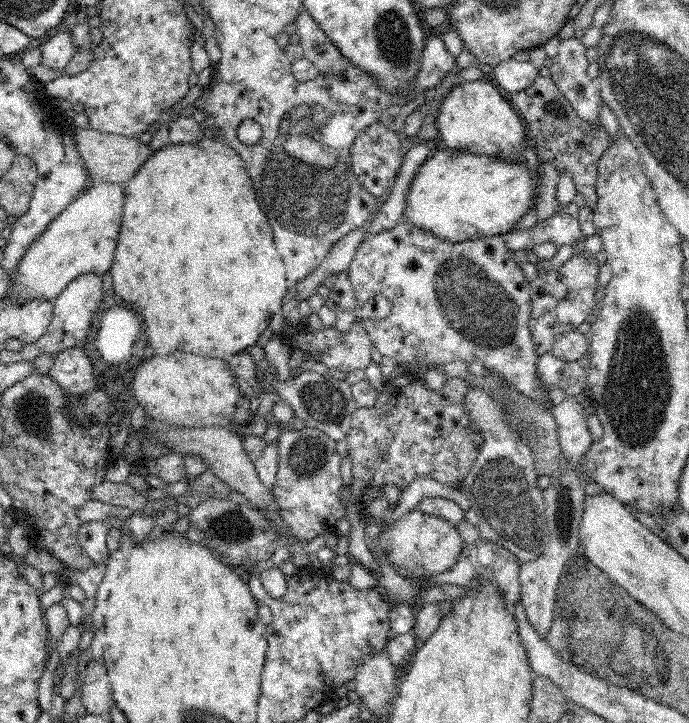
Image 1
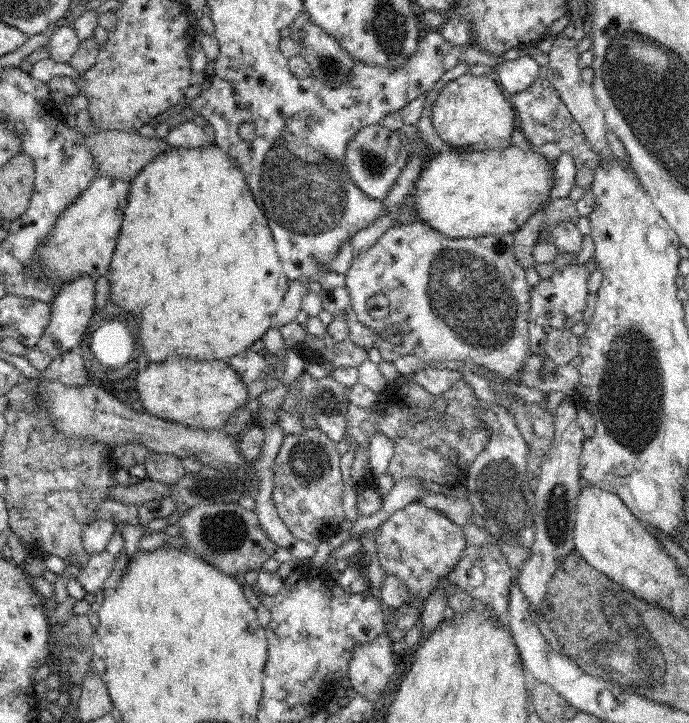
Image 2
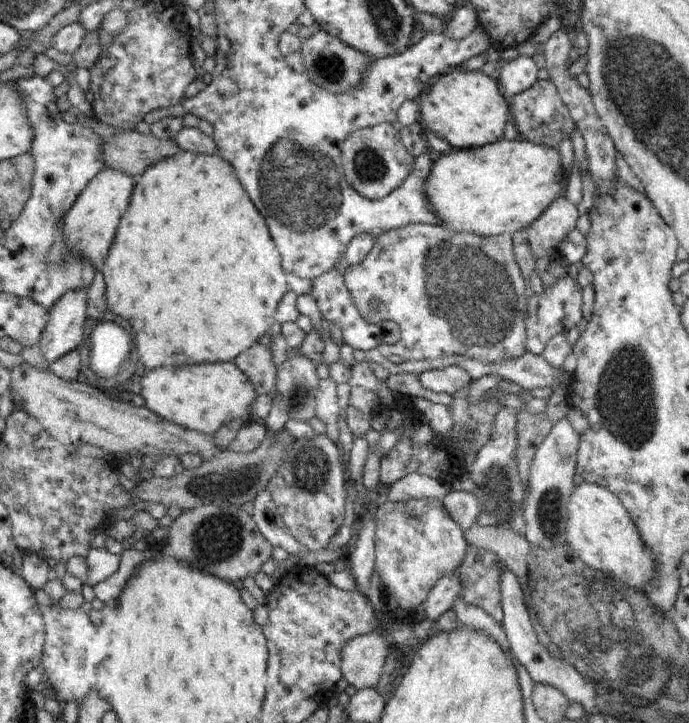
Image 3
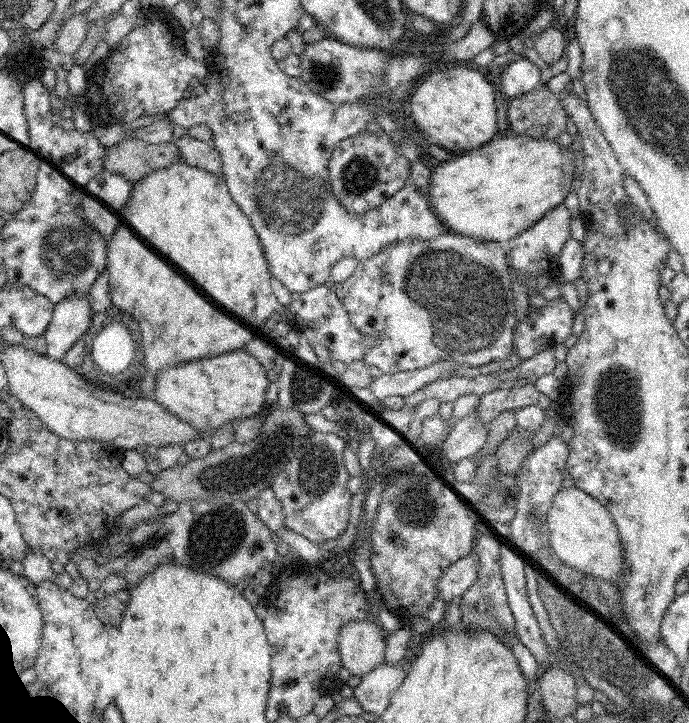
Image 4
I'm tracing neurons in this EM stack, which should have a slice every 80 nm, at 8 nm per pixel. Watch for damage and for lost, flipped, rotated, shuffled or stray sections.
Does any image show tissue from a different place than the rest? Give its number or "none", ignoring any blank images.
none

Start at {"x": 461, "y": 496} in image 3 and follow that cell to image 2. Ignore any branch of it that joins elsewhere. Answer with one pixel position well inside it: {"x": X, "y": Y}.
{"x": 458, "y": 511}

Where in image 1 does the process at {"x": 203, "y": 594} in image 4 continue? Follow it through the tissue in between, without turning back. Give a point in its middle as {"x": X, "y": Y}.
{"x": 185, "y": 652}

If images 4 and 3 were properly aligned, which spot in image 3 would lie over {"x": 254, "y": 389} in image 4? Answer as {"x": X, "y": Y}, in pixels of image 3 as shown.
{"x": 245, "y": 400}

